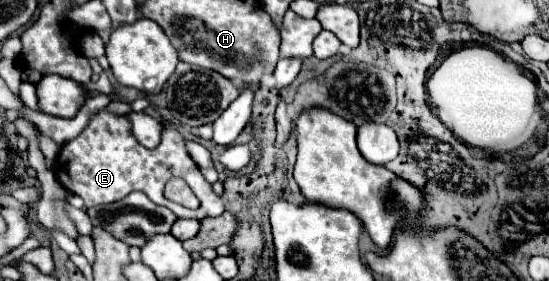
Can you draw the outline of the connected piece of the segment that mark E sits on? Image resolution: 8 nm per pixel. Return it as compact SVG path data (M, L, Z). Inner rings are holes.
M107 111L93 115L83 133L63 145L53 171L67 191L79 195L85 201L85 207L115 203L127 197L131 191L143 191L153 203L171 209L179 219L217 217L225 211L221 199L213 191L213 185L205 181L201 169L191 159L185 135L181 135L177 129L163 127L161 143L155 149L147 149L131 135L131 125L125 117L111 115ZM171 177L181 177L187 181L187 185L201 201L199 209L187 209L163 195L163 189Z

